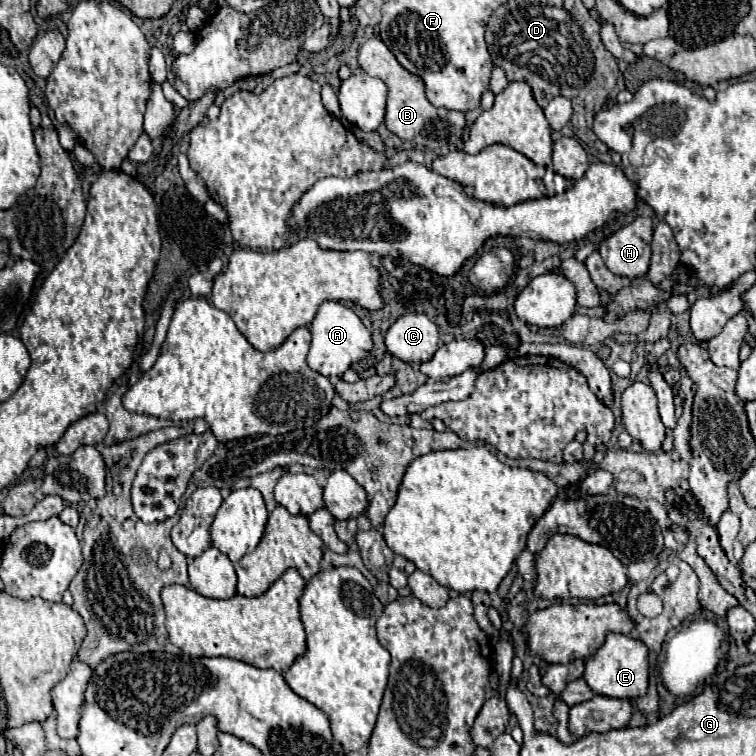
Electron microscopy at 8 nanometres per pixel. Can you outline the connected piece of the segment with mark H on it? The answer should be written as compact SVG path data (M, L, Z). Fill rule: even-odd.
M638 216L628 226L608 236L598 252L606 266L620 276L636 278L644 276L650 266L650 242L652 242L652 220Z

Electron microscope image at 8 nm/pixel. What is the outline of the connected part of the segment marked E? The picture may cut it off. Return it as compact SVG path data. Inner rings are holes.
M608 634L602 648L586 660L584 680L598 696L608 698L640 698L648 688L648 648L624 634Z

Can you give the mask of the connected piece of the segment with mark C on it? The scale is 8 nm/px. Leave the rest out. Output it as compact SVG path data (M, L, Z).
M404 314L386 332L386 348L404 362L426 362L438 350L438 326L426 314Z

